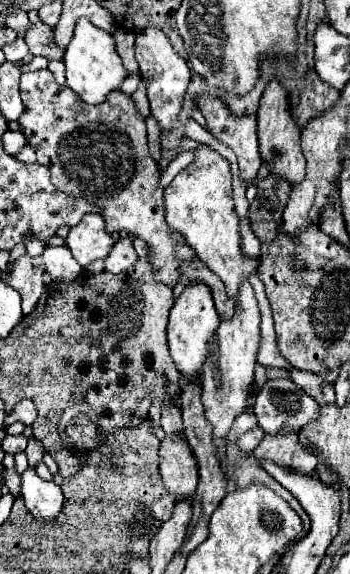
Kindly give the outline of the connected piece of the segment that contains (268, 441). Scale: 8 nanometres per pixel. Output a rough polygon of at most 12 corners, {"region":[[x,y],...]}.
{"region":[[297,432],[265,434],[251,456],[313,474],[319,462]]}

